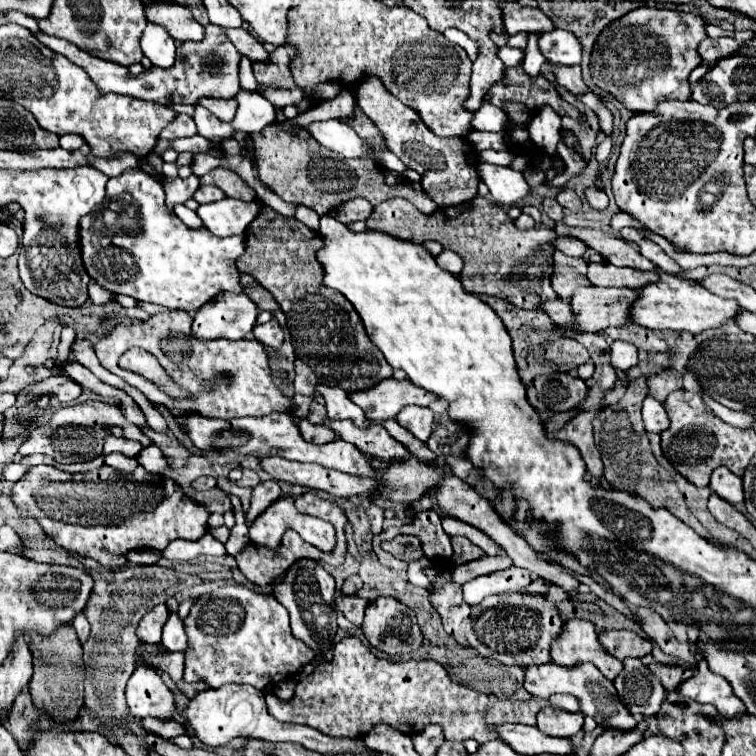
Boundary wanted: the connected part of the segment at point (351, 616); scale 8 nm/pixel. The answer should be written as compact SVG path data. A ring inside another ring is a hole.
M337 596L335 606L343 612L343 616L349 622L353 622L355 626L361 626L363 614L365 614L365 608L367 608L367 600L359 598L359 596Z

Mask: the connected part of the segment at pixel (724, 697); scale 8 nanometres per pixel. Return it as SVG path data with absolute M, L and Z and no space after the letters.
M701 660L701 666L697 666L697 672L695 676L691 676L689 680L683 680L679 686L677 686L677 692L685 698L691 698L695 702L707 702L707 704L713 704L717 708L717 712L725 718L731 718L731 716L737 716L739 712L745 712L743 708L743 702L731 692L731 686L727 684L727 680L723 680L721 676L715 676L709 668L707 668L707 662Z

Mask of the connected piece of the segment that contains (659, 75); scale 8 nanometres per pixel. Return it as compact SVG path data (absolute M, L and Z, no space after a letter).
M641 6L613 20L597 36L589 64L591 80L631 112L653 112L663 100L685 102L691 98L689 74L703 62L697 48L705 36L705 22L697 14Z

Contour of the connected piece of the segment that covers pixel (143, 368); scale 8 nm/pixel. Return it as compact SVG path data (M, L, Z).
M129 348L121 360L119 360L119 366L123 370L131 370L131 372L137 372L141 374L145 380L153 382L161 392L165 392L167 396L171 396L173 400L183 400L183 398L191 398L191 394L181 388L179 384L175 384L171 380L171 376L161 368L161 364L157 362L157 358L141 348Z

